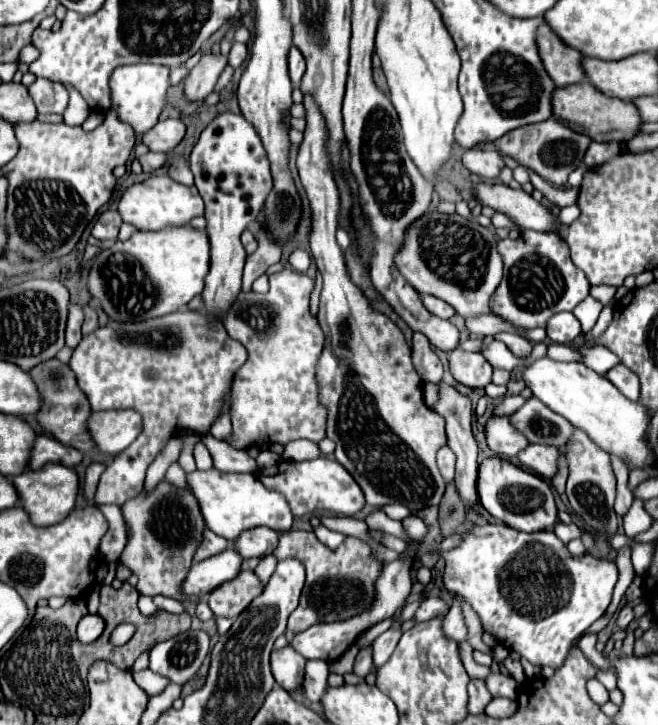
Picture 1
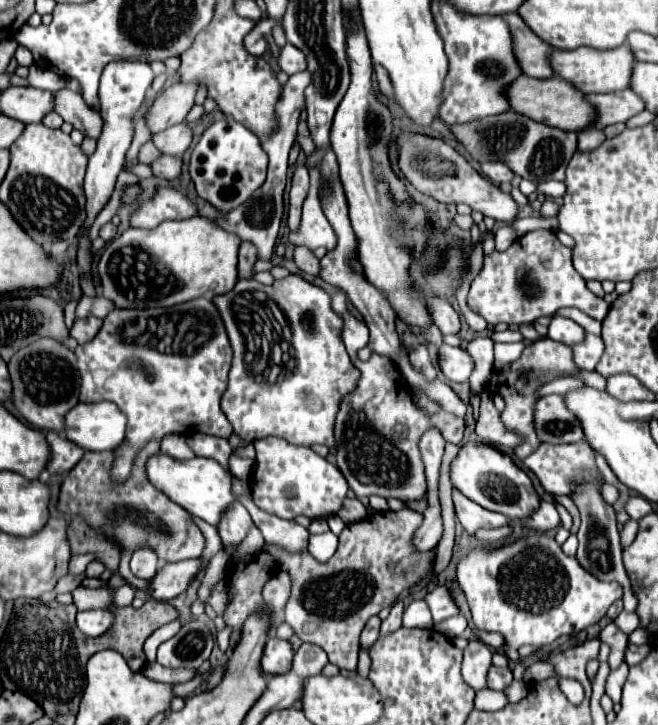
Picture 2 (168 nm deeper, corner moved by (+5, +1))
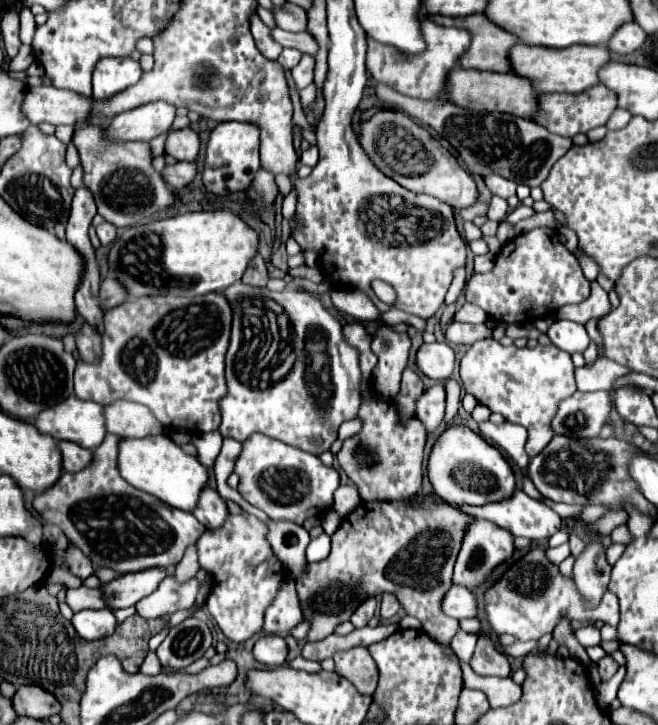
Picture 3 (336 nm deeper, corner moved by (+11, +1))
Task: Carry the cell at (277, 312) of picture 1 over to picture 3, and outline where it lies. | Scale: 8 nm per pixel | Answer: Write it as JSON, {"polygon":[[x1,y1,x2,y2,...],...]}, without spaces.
{"polygon":[[237,281,225,289,225,297,233,305,233,329,225,357,229,391,219,403,223,417,219,425,221,435,245,441,251,433,263,433,313,455,329,451,337,439,339,425,355,419,361,405,363,375,359,369,359,353,345,341,339,321,325,311,317,297,297,289,293,283,285,291,269,291]]}

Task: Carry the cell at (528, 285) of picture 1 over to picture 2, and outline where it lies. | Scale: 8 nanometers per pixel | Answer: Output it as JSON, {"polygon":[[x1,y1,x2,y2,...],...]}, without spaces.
{"polygon":[[547,229,531,231,515,239,509,249,485,255,479,275,471,281,469,307,483,315,491,327,497,323,533,323,539,317,555,315,563,307,577,307,597,321,603,321,609,311,605,299,595,297,575,271,571,249,561,245,557,235]]}

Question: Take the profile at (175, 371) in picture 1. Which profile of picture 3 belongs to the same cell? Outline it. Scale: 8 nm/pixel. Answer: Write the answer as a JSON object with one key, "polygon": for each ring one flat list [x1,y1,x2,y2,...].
{"polygon":[[207,293,201,297,131,297,125,303,109,309,109,313,105,315,105,333,103,333,103,357,97,365,89,365,85,361,77,361,77,369,75,369,75,395,79,399,87,399,87,401,95,401,99,405,109,405,117,399,127,399,127,401,135,401,141,403,145,407,151,409,151,413,167,427,167,429,189,429,193,433,207,433,207,431,215,431,221,423,221,415,219,415,219,401,225,397,227,385,225,385,225,353,229,347,229,335,231,335,231,321,233,321,233,311,229,301,225,299,223,293]]}

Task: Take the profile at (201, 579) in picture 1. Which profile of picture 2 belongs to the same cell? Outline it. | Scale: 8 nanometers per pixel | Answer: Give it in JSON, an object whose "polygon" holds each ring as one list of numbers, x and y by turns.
{"polygon":[[201,559,167,563,157,571,151,583,149,595,159,601,171,601,177,595,185,593,193,585,193,581,203,577,207,567,209,567,209,561,201,561]]}

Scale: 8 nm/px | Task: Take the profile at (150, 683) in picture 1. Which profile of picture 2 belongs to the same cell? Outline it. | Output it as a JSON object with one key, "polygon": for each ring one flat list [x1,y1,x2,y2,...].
{"polygon":[[145,663,145,667,141,669,141,673,157,683,169,683,169,685,175,685,175,683,185,683,189,681,195,671,189,671,189,669,167,669,167,667,161,667,159,663]]}

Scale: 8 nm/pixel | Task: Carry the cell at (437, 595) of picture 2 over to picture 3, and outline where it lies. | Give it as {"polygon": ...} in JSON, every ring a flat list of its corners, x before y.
{"polygon":[[453,585,449,589,441,607,449,617,455,617,455,619,477,617,477,597,475,597,475,593,471,593,465,587,459,587,459,585]]}

